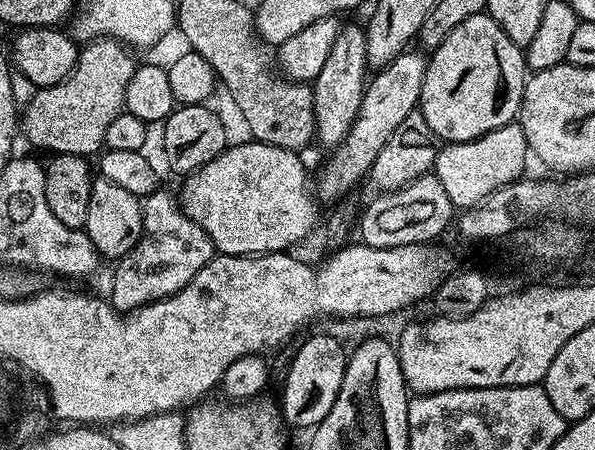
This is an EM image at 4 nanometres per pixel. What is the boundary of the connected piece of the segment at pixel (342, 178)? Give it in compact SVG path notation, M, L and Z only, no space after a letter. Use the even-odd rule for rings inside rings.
M410 48L391 64L376 71L368 79L365 95L359 106L359 116L344 140L332 151L325 162L321 175L315 178L315 194L322 203L336 203L350 192L356 191L370 173L375 158L395 133L404 119L418 109L423 88L423 76L427 61L424 53L416 54Z

